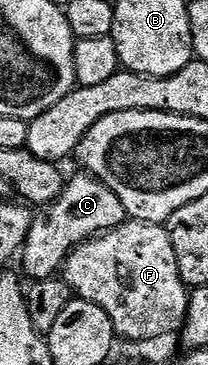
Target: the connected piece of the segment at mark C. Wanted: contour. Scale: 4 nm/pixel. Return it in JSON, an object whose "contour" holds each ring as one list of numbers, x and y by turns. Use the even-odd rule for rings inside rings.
{"contour":[[79,174,65,182,64,190,53,203,37,210,32,216,30,233,26,233,26,241,18,255,19,262,24,262,23,274,28,274,29,280,57,278,75,247,81,247,87,239,94,239,129,222,126,205,118,201,118,193,114,193,114,189,93,175]]}

